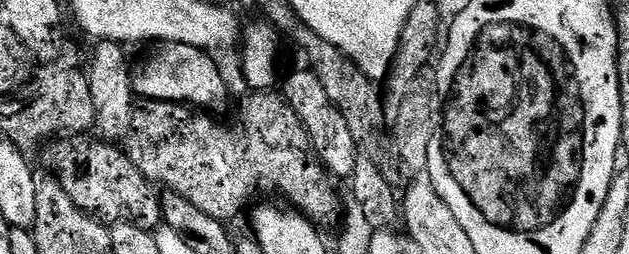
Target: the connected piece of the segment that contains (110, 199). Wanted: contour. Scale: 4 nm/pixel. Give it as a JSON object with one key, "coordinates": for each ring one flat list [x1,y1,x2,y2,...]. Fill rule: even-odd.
{"coordinates":[[73,134,68,138,54,139,44,149,44,152,46,151,44,167,56,176,71,200,79,206,79,210,89,213,102,222,140,224,142,228,156,229,162,223,162,219,161,198,155,191,154,185,146,180,143,173,135,166,135,162,131,162,128,151,121,149,120,152,116,143,106,142,101,138,88,140,89,138,85,134]]}

